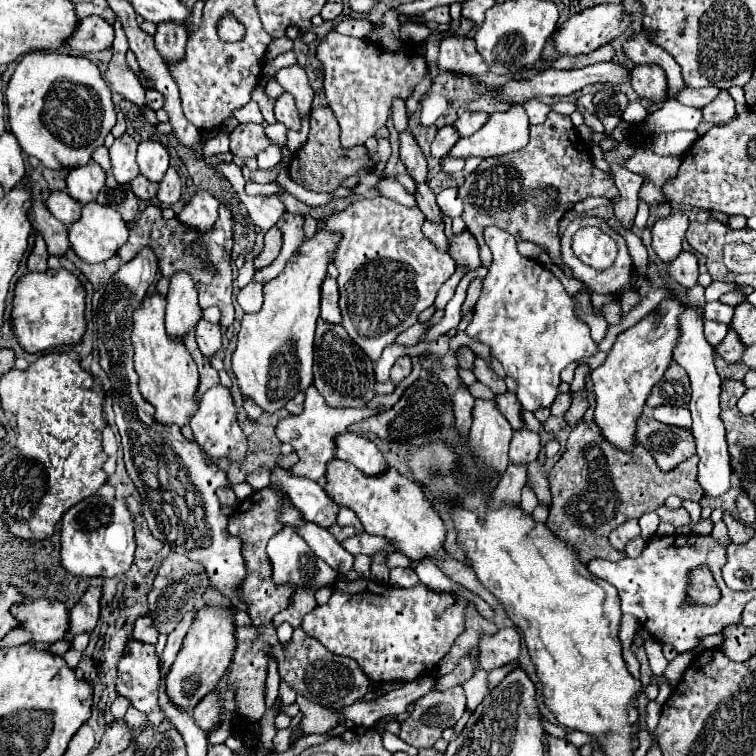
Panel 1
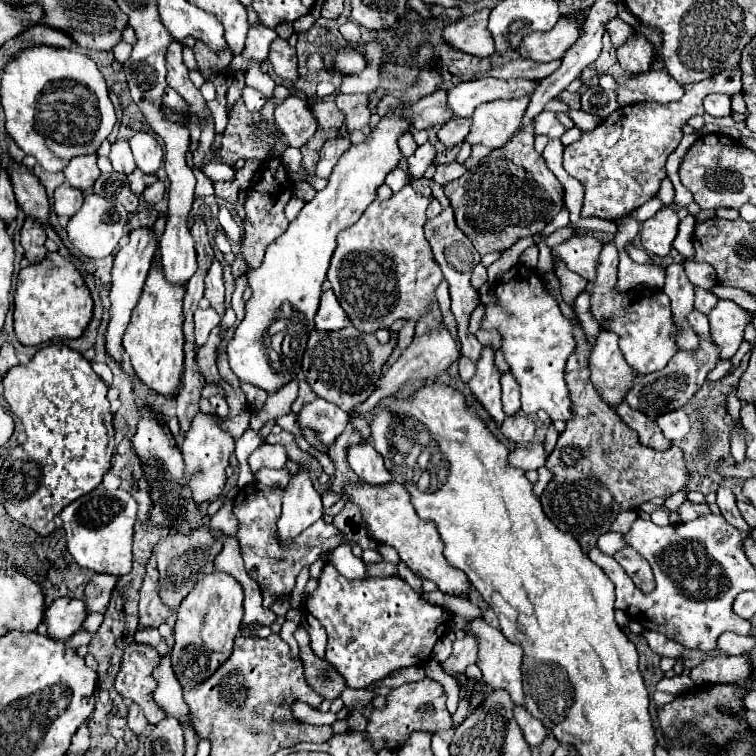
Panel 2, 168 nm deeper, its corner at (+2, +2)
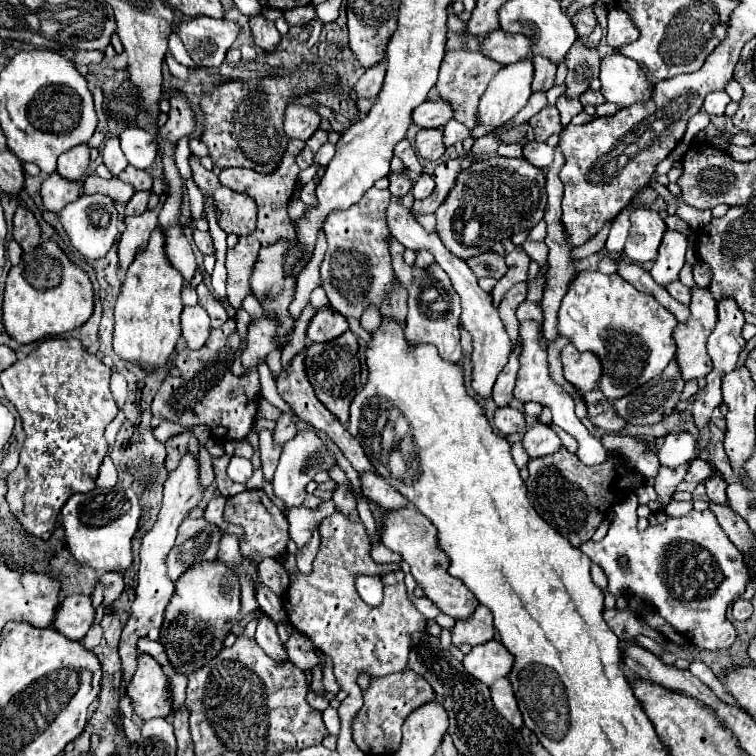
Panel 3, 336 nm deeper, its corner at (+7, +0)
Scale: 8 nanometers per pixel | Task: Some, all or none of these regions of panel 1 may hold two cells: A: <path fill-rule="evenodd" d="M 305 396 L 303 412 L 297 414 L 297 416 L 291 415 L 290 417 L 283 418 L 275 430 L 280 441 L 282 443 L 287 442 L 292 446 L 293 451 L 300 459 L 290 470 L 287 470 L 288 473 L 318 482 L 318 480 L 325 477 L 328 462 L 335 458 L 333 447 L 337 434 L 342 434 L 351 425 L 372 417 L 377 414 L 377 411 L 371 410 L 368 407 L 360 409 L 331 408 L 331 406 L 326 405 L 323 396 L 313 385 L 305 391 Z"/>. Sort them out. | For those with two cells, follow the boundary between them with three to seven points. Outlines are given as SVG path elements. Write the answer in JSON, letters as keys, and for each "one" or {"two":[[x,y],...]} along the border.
{"A":"one"}

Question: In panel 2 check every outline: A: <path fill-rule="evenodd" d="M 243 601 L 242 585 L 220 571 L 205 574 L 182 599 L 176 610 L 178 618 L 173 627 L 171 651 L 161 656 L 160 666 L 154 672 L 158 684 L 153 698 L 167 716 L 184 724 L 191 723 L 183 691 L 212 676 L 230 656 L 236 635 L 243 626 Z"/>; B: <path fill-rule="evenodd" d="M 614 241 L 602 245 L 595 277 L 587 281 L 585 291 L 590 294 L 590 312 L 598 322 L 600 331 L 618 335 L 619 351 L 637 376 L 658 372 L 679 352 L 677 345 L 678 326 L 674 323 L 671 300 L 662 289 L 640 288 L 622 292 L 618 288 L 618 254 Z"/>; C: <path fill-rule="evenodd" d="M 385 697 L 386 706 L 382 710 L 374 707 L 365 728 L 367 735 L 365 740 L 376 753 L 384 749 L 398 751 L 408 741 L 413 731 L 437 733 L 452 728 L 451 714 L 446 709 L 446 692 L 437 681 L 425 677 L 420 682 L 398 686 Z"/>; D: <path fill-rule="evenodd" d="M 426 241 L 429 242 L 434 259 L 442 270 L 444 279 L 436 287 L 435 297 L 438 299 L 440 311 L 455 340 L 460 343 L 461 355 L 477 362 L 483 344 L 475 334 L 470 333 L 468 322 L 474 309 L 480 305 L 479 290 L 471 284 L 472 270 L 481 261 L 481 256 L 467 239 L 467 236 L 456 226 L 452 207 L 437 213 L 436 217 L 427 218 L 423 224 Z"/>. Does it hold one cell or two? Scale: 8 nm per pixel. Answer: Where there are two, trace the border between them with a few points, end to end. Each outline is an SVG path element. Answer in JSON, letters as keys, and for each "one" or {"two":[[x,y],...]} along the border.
{"A":{"two":[[168,654],[173,674],[183,690]]},"B":"one","C":"one","D":{"two":[[445,278],[448,284],[450,311],[454,319],[454,330],[459,340]]}}

